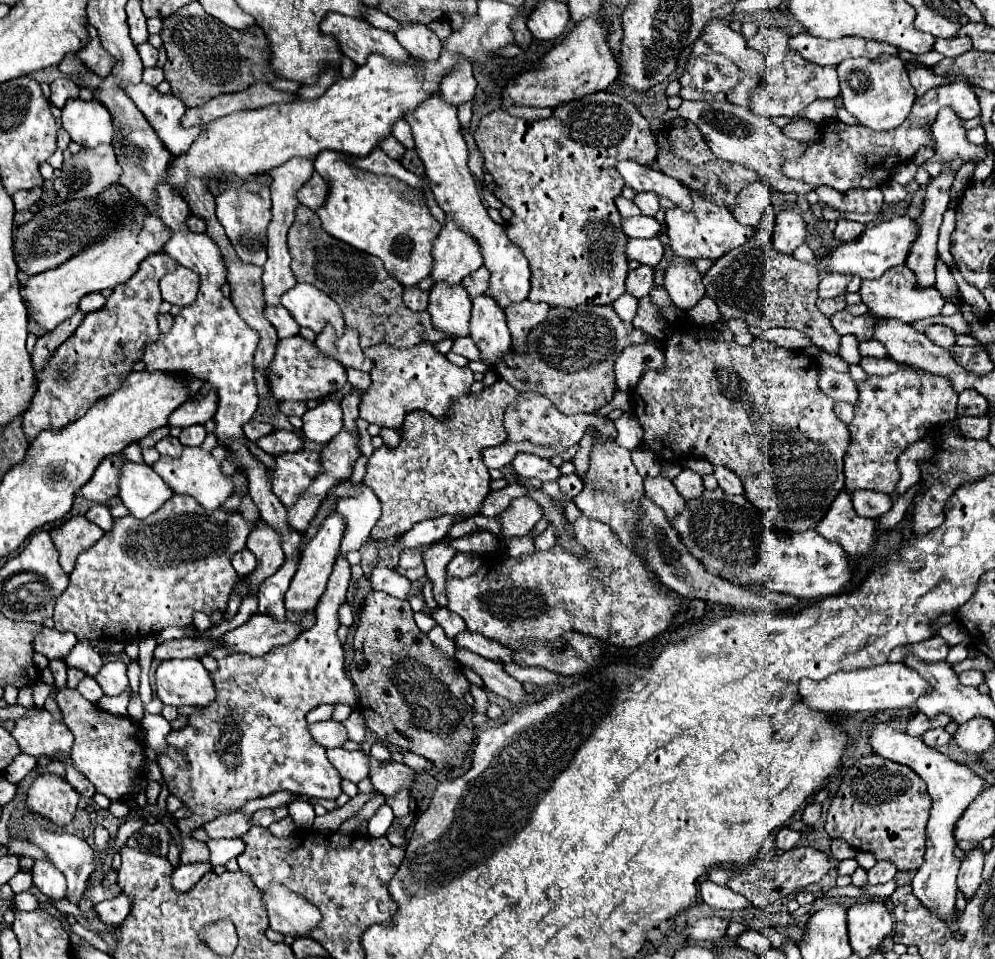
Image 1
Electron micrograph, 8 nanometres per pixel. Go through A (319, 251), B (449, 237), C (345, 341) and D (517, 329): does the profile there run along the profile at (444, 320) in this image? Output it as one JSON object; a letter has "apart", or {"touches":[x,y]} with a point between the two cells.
{"A":{"touches":[434,325]},"B":{"touches":[447,283]},"C":"apart","D":"apart"}

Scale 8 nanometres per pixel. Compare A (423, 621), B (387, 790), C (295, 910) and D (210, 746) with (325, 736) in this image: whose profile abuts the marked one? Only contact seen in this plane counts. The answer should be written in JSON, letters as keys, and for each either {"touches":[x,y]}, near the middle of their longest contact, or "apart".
{"A":"apart","B":"apart","C":"apart","D":{"touches":[313,738]}}

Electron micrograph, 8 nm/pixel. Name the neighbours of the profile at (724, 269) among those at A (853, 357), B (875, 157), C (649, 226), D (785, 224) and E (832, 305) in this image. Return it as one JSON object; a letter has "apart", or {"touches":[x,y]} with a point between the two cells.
{"A":{"touches":[839,345]},"B":"apart","C":"apart","D":{"touches":[781,253]},"E":{"touches":[820,310]}}

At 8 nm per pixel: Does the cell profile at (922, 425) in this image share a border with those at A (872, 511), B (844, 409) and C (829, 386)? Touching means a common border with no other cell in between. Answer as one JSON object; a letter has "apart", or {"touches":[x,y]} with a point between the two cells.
{"A":{"touches":[871,490]},"B":{"touches":[853,416]},"C":{"touches":[857,393]}}

